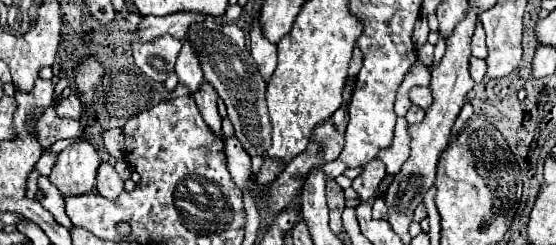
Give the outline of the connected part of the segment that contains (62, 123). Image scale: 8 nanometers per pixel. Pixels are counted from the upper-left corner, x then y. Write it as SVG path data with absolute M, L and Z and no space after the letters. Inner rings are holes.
M46 108L46 112L36 122L36 134L42 148L48 148L52 142L62 138L80 138L82 128L80 122L72 118L60 118L54 108Z

